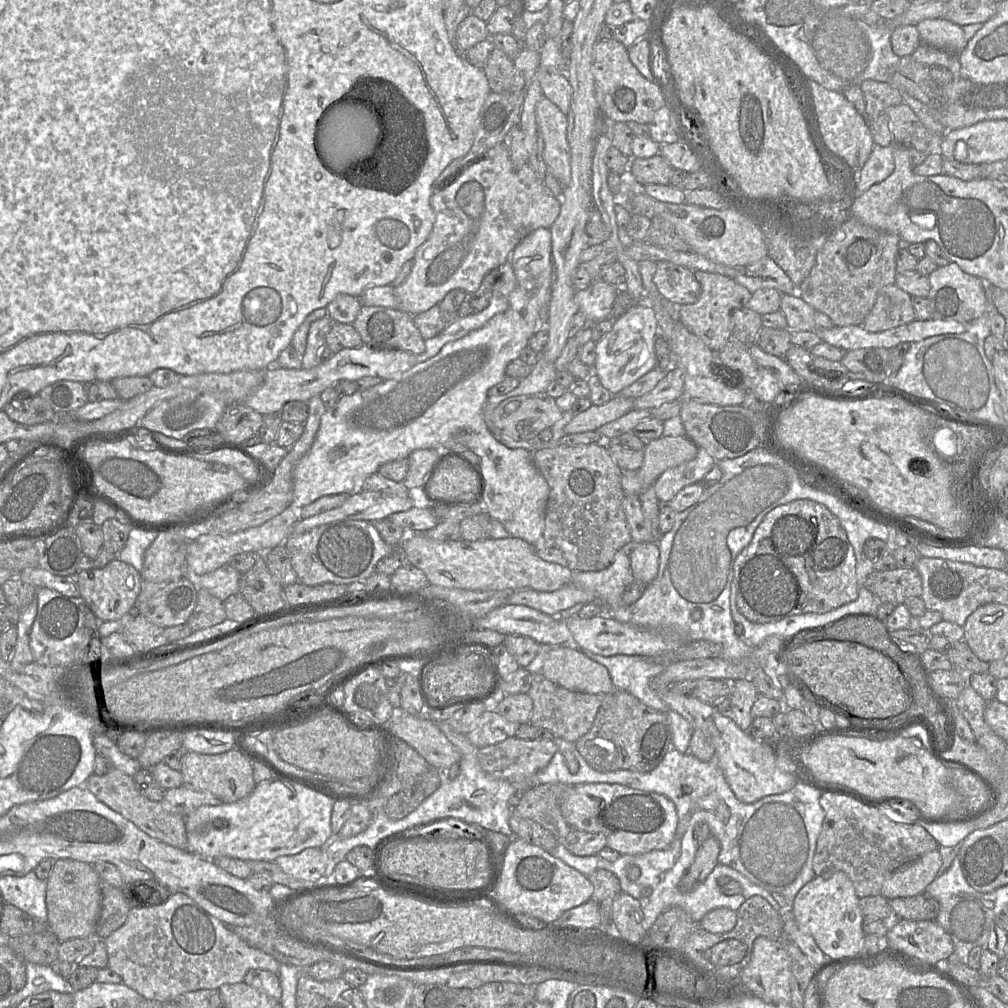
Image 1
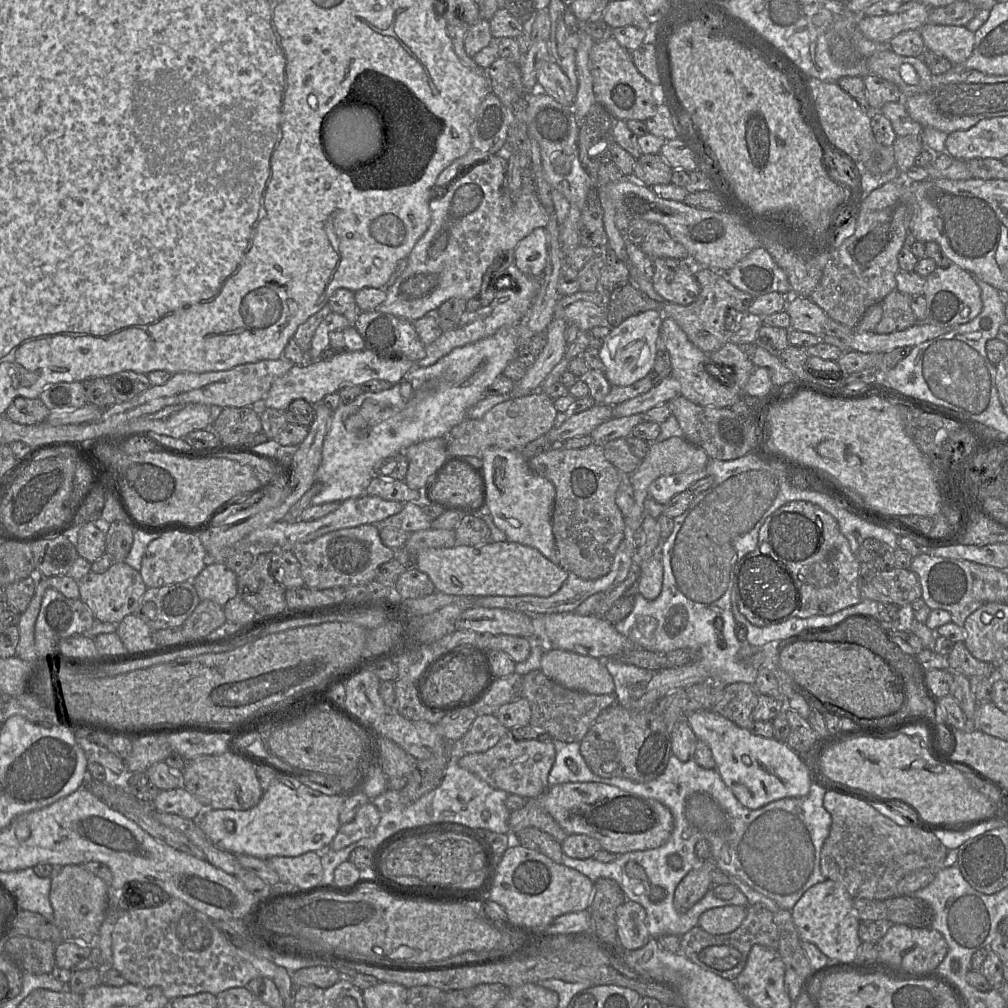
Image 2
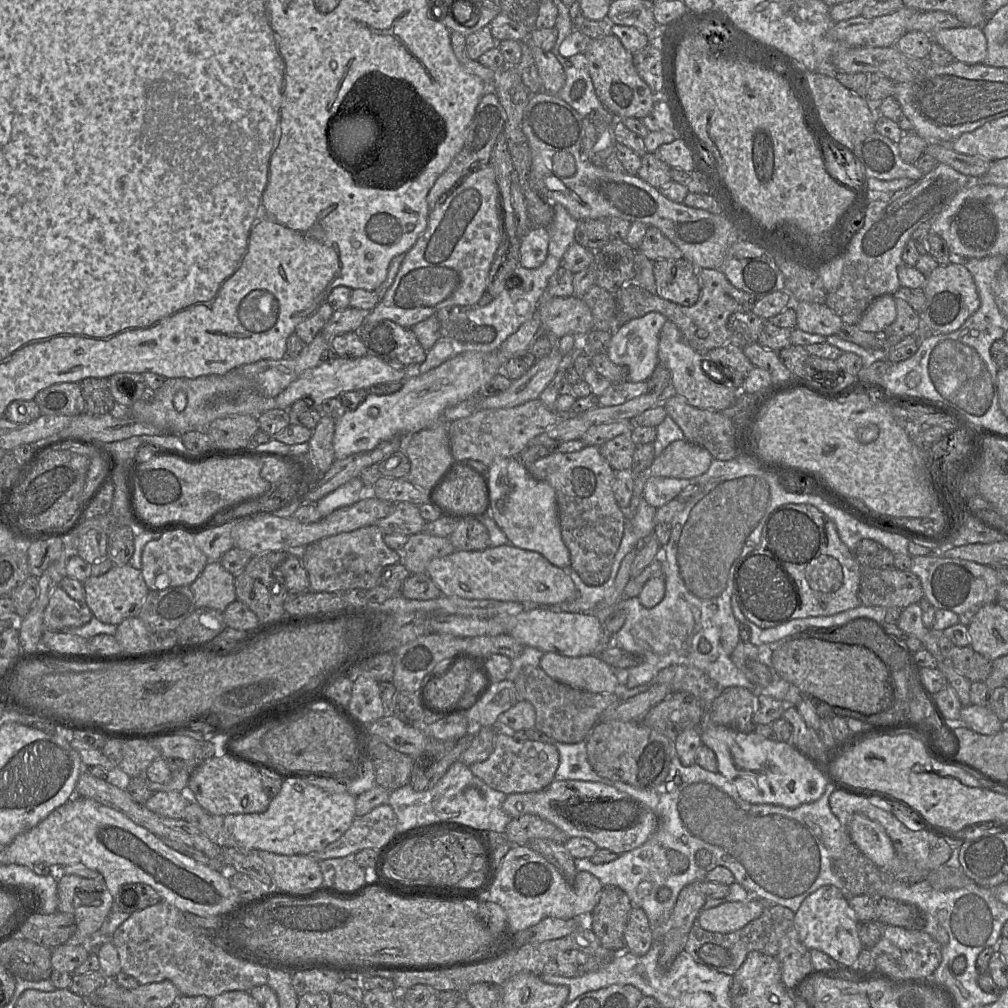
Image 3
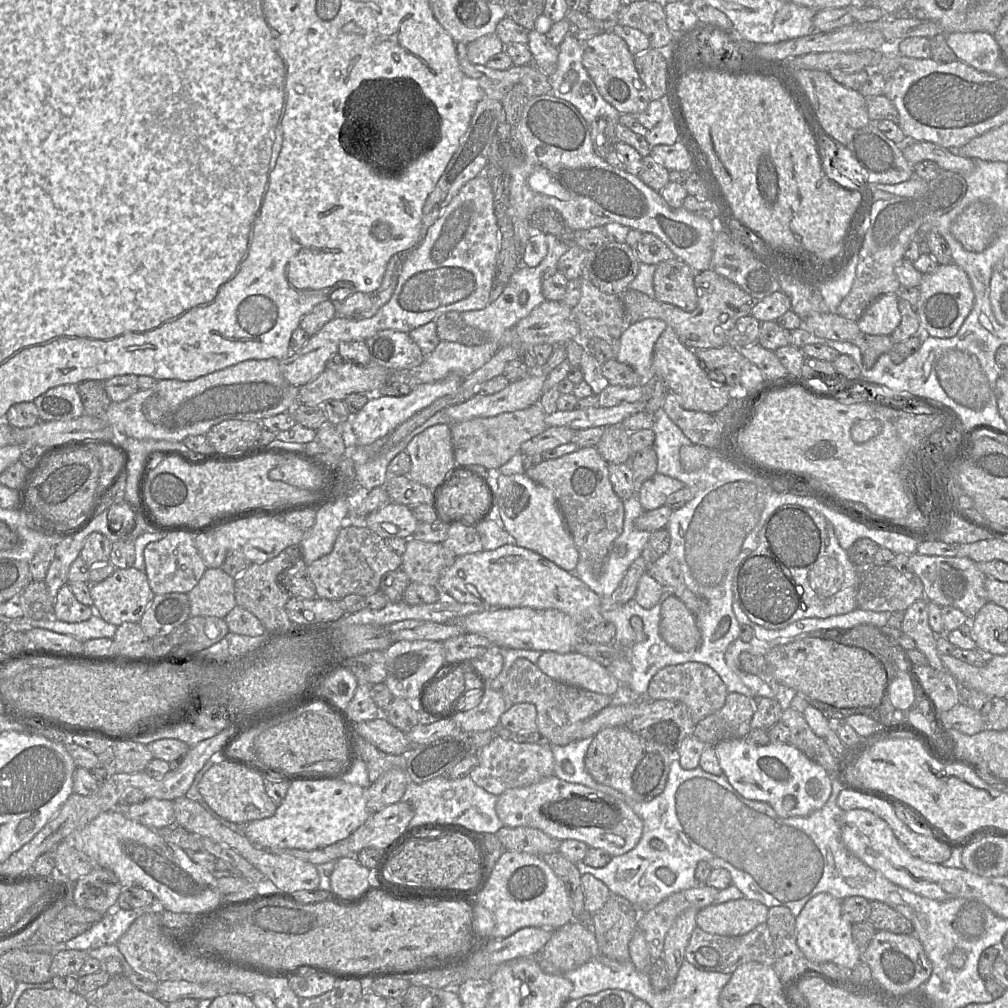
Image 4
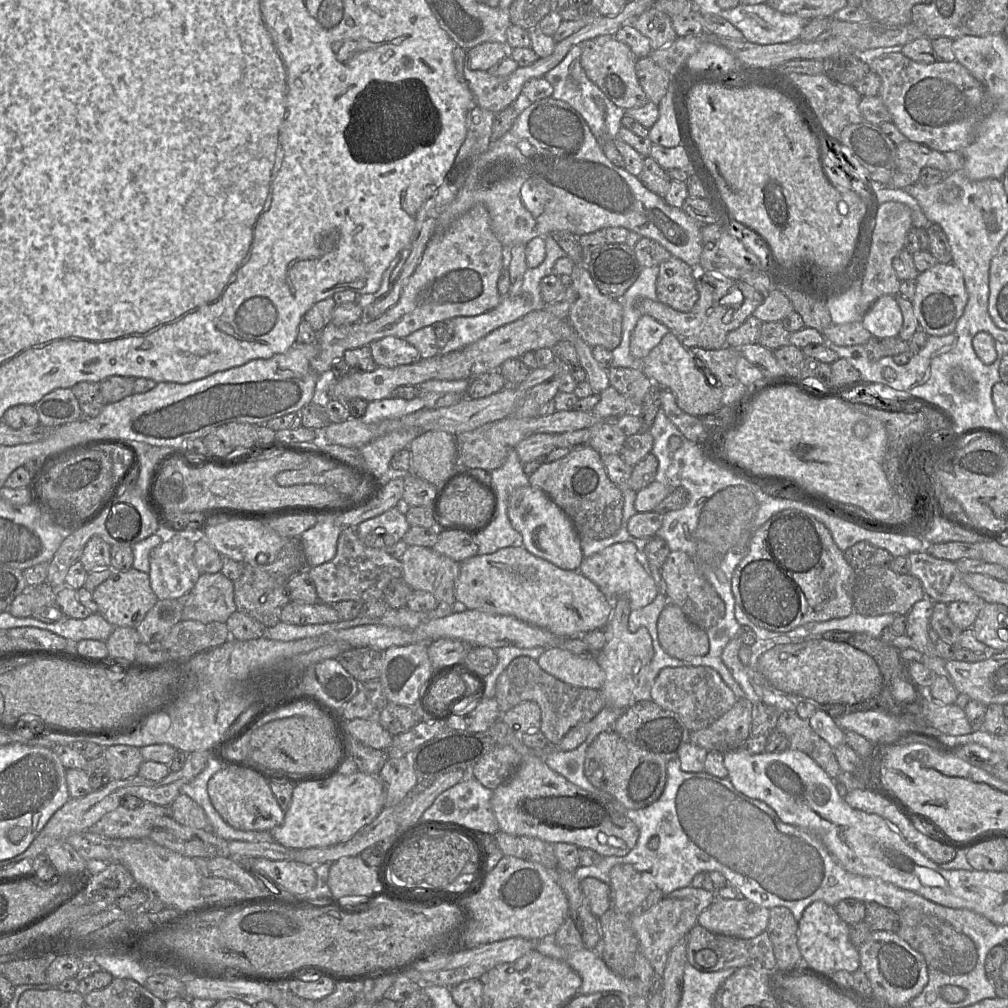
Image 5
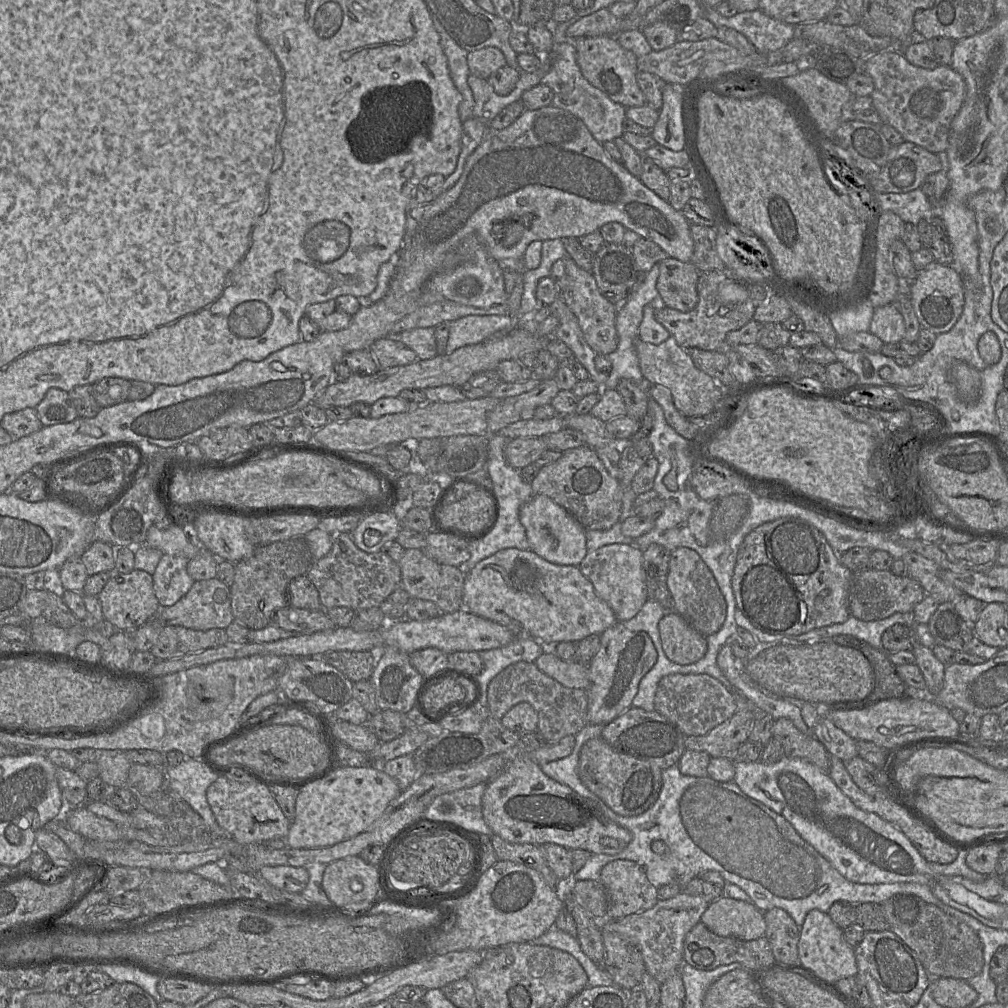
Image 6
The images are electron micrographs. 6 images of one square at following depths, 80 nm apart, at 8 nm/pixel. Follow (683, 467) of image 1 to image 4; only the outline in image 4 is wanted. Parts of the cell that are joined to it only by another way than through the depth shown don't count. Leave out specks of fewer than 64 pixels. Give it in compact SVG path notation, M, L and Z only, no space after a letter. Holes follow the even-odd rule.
M656 473L639 488L639 502L645 511L655 510L665 505L669 495L686 487L682 482L669 476Z

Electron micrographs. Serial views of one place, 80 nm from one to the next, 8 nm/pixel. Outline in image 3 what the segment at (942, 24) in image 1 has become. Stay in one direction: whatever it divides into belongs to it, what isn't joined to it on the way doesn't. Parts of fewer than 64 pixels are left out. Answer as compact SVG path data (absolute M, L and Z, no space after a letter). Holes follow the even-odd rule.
M960 25L941 29L930 35L931 40L951 53L954 60L967 64L983 64L987 40L981 27Z

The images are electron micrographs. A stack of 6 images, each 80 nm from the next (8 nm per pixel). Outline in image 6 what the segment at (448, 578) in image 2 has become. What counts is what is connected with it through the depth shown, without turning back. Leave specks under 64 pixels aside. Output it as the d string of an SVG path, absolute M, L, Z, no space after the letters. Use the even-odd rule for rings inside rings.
M506 548L478 562L465 574L463 603L470 612L497 622L516 636L528 636L545 647L560 642L579 642L592 635L601 635L618 621L610 606L595 592L592 583L577 566L548 562L531 550Z

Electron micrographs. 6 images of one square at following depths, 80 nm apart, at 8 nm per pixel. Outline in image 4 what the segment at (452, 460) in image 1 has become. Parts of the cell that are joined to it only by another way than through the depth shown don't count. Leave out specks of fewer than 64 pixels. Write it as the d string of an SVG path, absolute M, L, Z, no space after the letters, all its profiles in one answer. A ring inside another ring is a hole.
M460 470L441 492L438 506L448 520L479 522L490 511L492 496L480 477Z

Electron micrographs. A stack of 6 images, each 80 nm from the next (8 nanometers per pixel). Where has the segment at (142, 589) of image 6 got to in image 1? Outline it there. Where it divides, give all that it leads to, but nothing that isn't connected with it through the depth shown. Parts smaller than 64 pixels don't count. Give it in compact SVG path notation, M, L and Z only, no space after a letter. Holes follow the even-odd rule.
M118 559L99 569L84 570L75 575L80 598L100 623L113 623L129 613L140 593L142 578L133 566Z

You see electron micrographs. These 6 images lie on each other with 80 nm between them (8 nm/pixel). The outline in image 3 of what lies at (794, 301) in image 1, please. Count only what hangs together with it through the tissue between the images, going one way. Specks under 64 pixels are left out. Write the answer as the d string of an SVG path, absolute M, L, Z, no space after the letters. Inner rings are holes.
M794 302L796 328L822 336L835 335L843 325L842 319L825 303Z

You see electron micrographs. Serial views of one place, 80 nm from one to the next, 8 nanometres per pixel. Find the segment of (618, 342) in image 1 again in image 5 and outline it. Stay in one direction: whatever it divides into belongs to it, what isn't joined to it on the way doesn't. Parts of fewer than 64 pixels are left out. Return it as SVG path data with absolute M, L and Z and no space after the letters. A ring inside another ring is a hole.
M642 315L631 334L631 354L643 360L668 332L664 324L649 315Z

